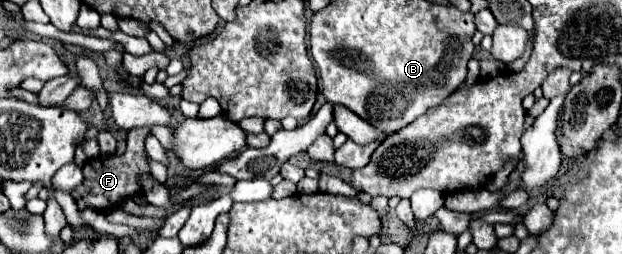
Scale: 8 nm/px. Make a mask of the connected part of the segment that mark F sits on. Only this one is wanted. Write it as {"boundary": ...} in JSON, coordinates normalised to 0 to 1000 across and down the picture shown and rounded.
{"boundary":[[[215,504],[206,520],[203,543],[203,598],[196,614],[158,614],[148,622],[135,646],[135,717],[132,732],[125,732],[125,748],[119,748],[119,787],[125,803],[125,819],[154,819],[161,835],[170,835],[190,803],[196,803],[196,787],[209,780],[215,756],[225,756],[222,732],[222,685],[238,677],[238,646],[235,646],[235,591],[232,591],[232,535],[238,528],[235,504]]]}

